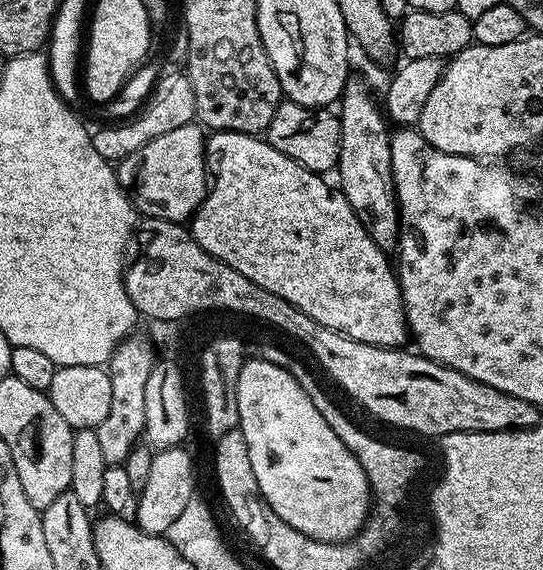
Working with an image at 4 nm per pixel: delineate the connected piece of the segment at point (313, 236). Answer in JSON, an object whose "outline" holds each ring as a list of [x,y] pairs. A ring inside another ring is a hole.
{"outline":[[[223,129],[211,132],[205,138],[205,159],[212,180],[209,182],[206,197],[199,203],[198,209],[189,219],[188,228],[190,234],[196,239],[196,243],[200,243],[200,247],[204,247],[204,251],[208,251],[208,255],[228,263],[228,267],[236,267],[236,271],[240,271],[240,275],[248,275],[248,279],[252,279],[252,283],[264,287],[264,291],[272,291],[272,295],[280,295],[280,299],[288,299],[288,303],[292,303],[292,307],[300,307],[300,311],[304,311],[304,315],[312,315],[312,319],[316,319],[316,323],[324,323],[324,327],[332,327],[345,337],[351,337],[360,343],[372,343],[376,347],[385,349],[396,349],[407,344],[405,342],[408,341],[406,308],[402,305],[402,292],[398,286],[395,266],[392,264],[391,258],[389,261],[386,258],[389,256],[368,235],[368,231],[364,231],[364,227],[360,223],[356,211],[349,205],[348,199],[334,185],[330,186],[326,182],[325,176],[308,171],[308,167],[288,159],[288,155],[276,151],[276,147],[272,147],[269,141],[253,133],[237,133]]]}

